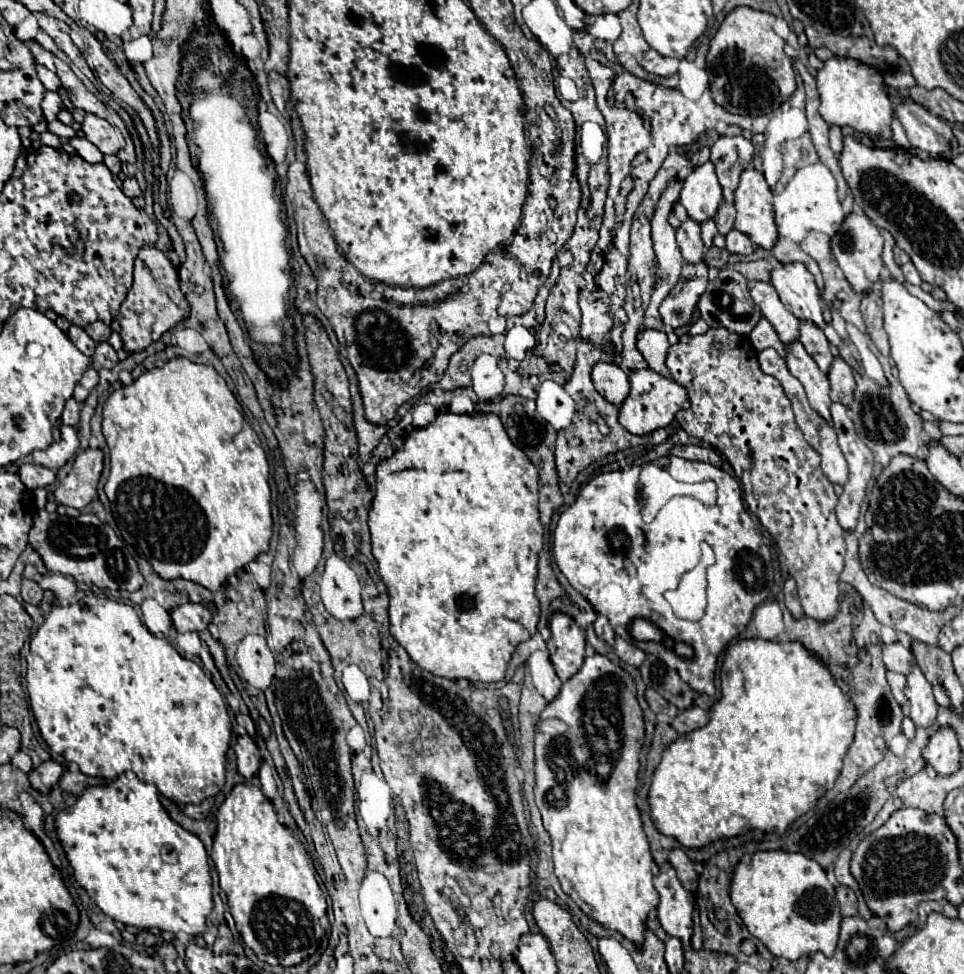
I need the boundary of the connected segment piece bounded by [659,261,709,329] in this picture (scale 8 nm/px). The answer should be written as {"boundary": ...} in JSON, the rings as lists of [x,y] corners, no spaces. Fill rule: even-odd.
{"boundary":[[[705,261],[695,265],[685,263],[677,287],[671,291],[671,295],[663,299],[659,307],[659,313],[665,325],[677,329],[691,321],[691,313],[697,305],[697,299],[707,287],[707,273],[709,273],[709,267]]]}

